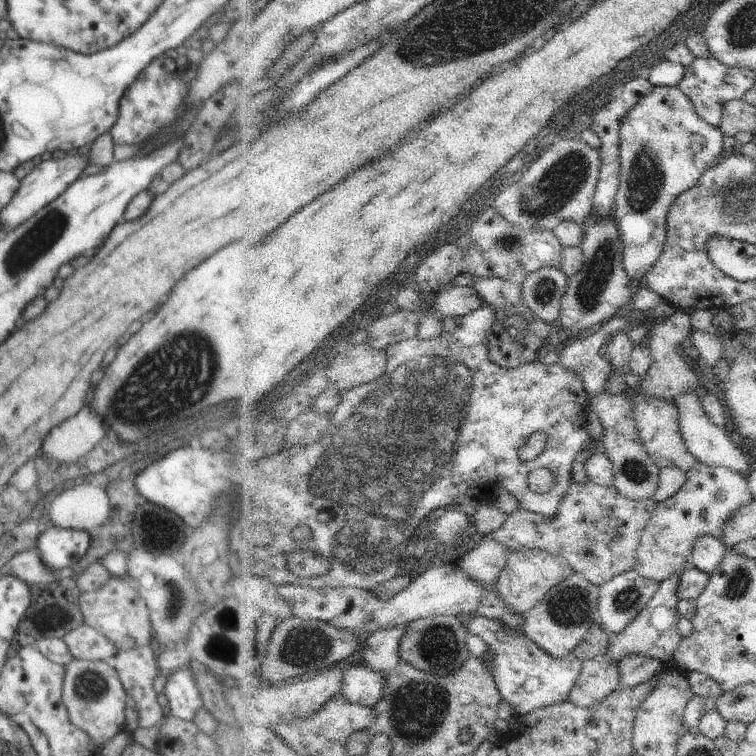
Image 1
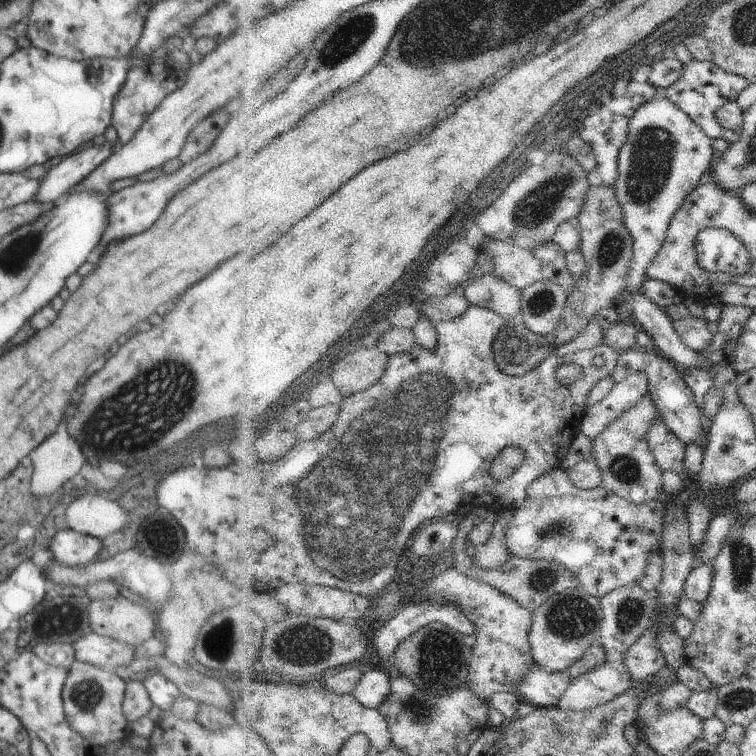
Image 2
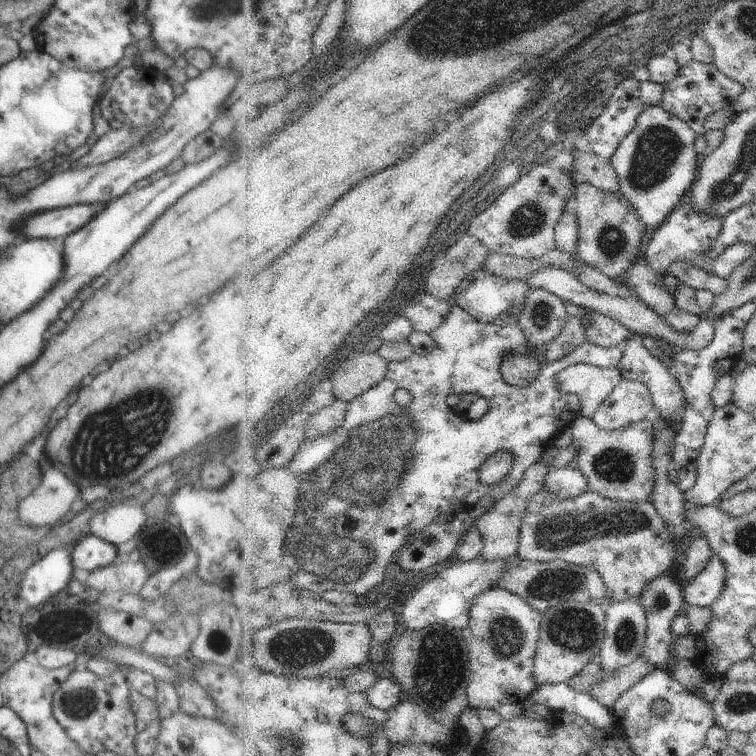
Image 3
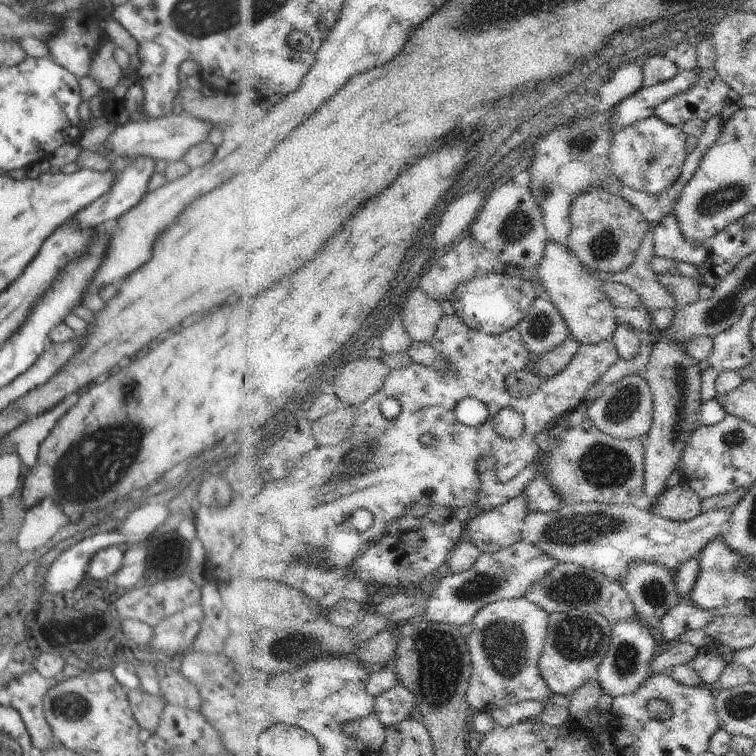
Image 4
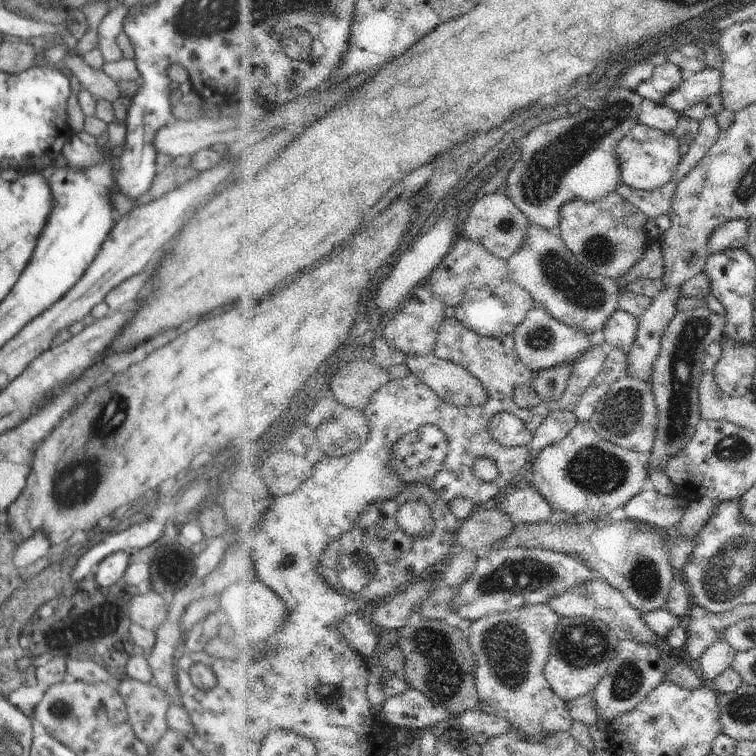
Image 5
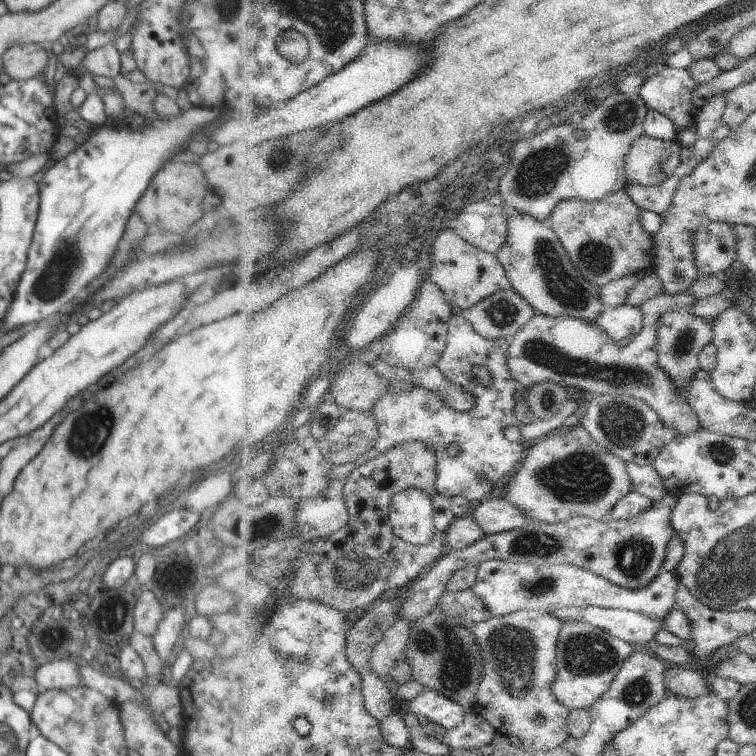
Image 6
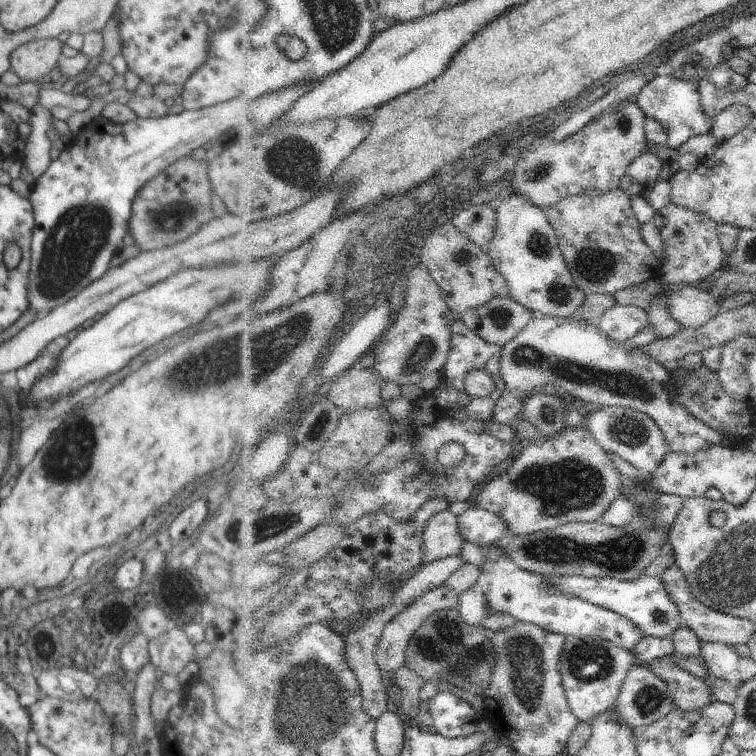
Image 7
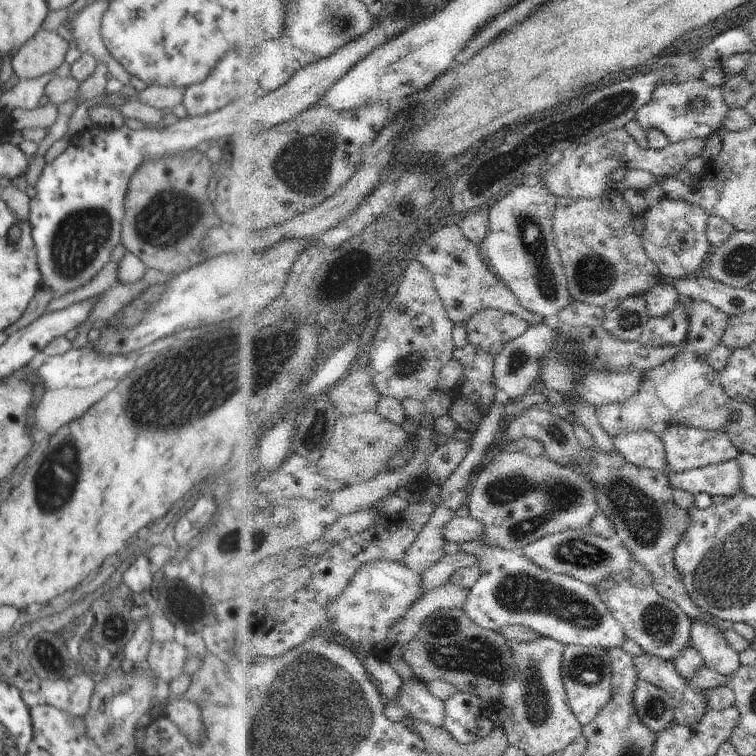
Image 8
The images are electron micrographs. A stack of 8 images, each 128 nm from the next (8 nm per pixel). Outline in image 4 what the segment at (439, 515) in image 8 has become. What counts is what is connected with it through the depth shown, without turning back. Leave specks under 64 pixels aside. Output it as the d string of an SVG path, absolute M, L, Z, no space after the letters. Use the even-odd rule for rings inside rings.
M523 492L472 520L466 527L467 539L484 553L499 553L523 540L529 513L529 499Z

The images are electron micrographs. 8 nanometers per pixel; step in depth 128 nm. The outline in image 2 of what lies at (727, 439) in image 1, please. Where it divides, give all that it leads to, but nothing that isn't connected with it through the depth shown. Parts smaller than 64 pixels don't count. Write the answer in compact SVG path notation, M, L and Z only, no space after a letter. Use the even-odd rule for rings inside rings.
M637 347L623 353L614 376L618 384L640 371L649 376L649 388L652 399L659 409L659 418L667 423L667 426L684 442L685 446L689 443L701 441L703 434L706 432L701 425L695 396L693 396L690 387L684 382L684 375L679 365L654 347L646 350Z

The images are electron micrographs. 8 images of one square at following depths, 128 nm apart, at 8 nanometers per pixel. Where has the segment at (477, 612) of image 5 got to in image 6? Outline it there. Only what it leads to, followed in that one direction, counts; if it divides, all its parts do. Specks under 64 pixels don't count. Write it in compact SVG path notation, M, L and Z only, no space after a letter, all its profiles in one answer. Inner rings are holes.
M494 559L481 564L479 569L479 579L474 591L477 596L484 601L487 609L491 611L494 616L498 617L505 617L506 615L511 615L512 613L526 609L550 612L568 607L587 607L596 605L607 609L636 611L648 615L650 618L666 621L666 624L668 625L669 616L673 614L679 604L677 595L679 594L680 583L682 583L681 574L677 568L672 571L662 571L659 574L659 577L647 587L631 589L620 586L603 576L594 574L592 571L580 568L576 565L544 565L539 567L532 563L515 563L503 561L502 559Z

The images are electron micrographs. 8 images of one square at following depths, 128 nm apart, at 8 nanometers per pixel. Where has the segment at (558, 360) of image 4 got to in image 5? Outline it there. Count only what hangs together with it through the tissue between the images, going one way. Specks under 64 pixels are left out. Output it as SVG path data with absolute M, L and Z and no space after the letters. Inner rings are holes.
M565 364L550 370L543 370L535 375L534 386L544 401L560 400L568 390L574 364Z

